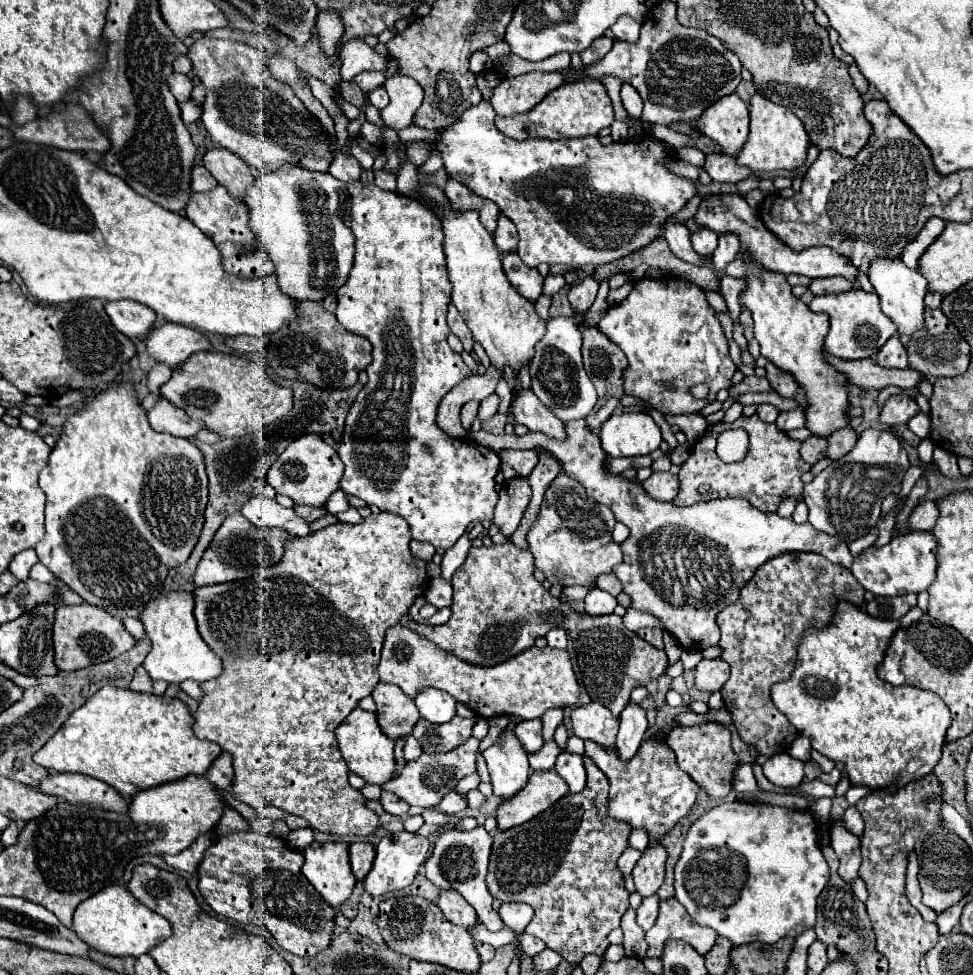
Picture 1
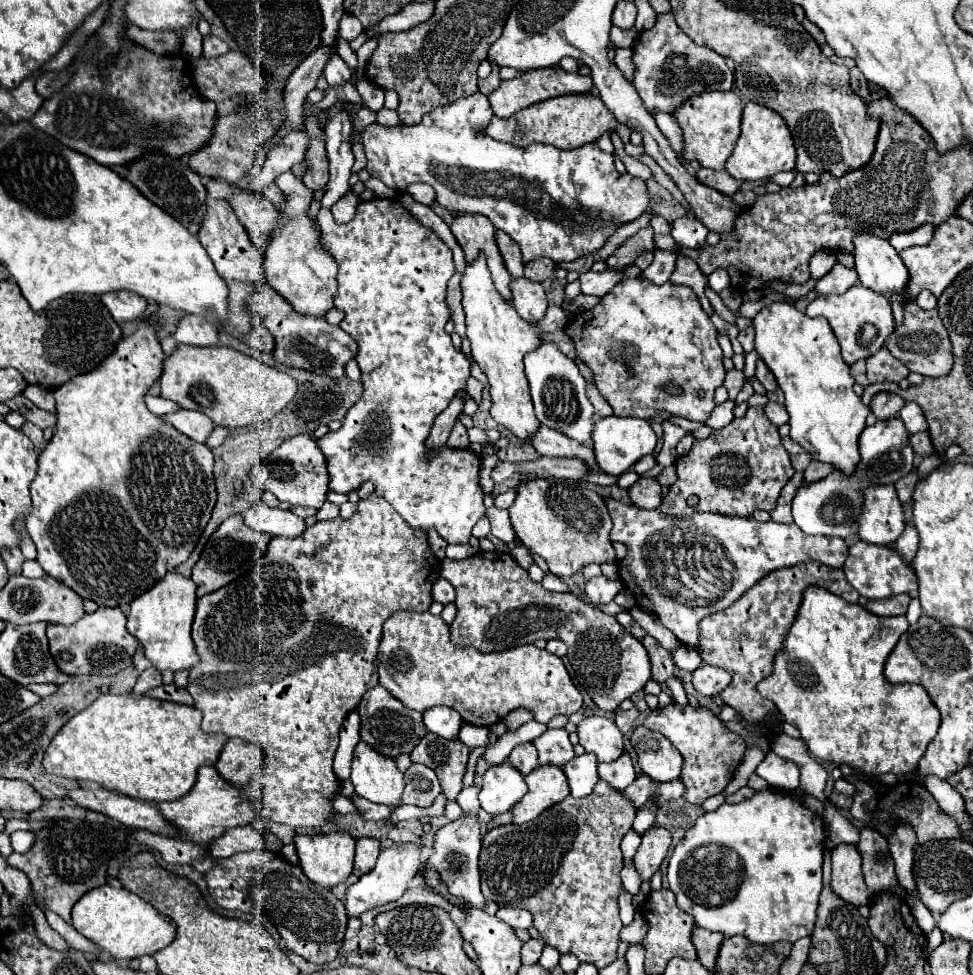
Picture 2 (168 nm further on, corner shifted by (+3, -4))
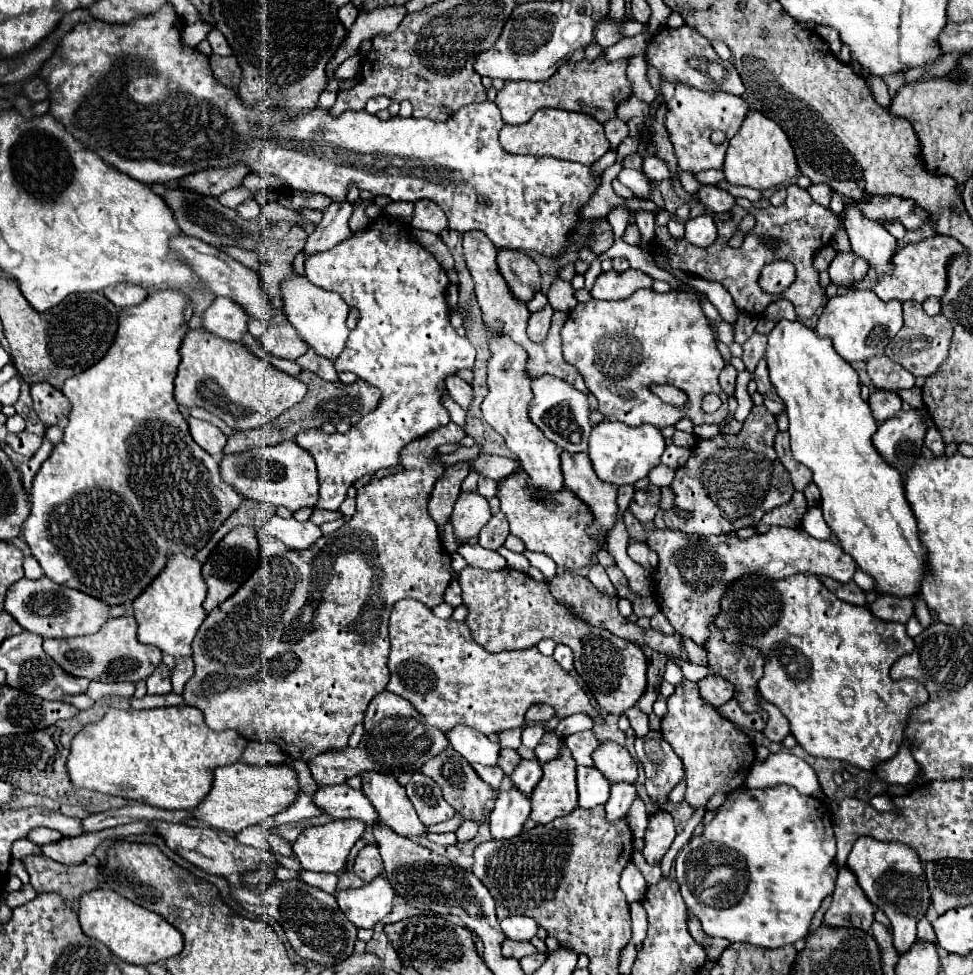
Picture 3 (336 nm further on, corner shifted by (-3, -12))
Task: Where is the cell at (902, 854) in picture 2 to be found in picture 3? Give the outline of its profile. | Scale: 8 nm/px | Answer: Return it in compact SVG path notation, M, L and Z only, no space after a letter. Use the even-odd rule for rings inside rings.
M922 917L922 921L918 921L918 939L924 939L924 941L934 941L936 943L936 935L934 935L934 929L930 925L930 921L926 917Z

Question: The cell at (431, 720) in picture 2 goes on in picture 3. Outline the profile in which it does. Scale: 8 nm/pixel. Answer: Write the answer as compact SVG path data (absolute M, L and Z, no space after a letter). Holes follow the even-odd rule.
M458 725L446 731L446 739L468 763L482 763L482 765L496 765L498 761L498 743L488 741L486 735L478 733L472 727Z

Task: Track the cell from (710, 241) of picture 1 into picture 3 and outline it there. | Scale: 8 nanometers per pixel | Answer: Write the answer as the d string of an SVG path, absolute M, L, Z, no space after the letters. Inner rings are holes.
M700 215L696 219L686 221L686 241L698 247L708 247L716 241L718 231L714 225L714 219L710 215Z

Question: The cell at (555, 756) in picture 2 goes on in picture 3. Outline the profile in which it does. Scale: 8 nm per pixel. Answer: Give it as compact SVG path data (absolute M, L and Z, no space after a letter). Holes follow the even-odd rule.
M548 731L548 733L544 733L542 741L538 743L538 747L534 751L536 751L536 757L540 763L548 763L548 761L554 761L560 757L564 745L566 745L564 739L560 739L556 733Z

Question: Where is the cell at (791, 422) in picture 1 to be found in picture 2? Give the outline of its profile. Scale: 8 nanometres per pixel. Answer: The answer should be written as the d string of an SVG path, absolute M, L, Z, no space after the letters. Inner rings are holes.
M768 401L766 407L764 407L764 411L766 411L768 419L770 419L774 425L784 425L784 423L788 423L788 411L786 411L784 405L774 403L774 401Z

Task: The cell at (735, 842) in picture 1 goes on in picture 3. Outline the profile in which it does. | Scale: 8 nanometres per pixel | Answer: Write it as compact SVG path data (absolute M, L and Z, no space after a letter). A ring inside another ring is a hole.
M778 787L778 789L738 789L728 795L726 803L720 807L716 817L706 825L704 833L698 837L692 837L686 847L680 849L676 861L674 861L674 871L676 871L676 881L680 883L680 893L684 897L684 903L692 915L696 915L702 923L702 929L710 937L724 937L728 941L742 941L750 943L756 947L770 947L778 949L784 945L792 945L796 941L806 941L810 935L810 921L814 913L818 911L822 899L834 891L836 883L836 865L834 865L834 855L836 855L836 841L834 841L834 831L832 831L832 819L826 809L826 805L810 795L802 795L796 789Z

